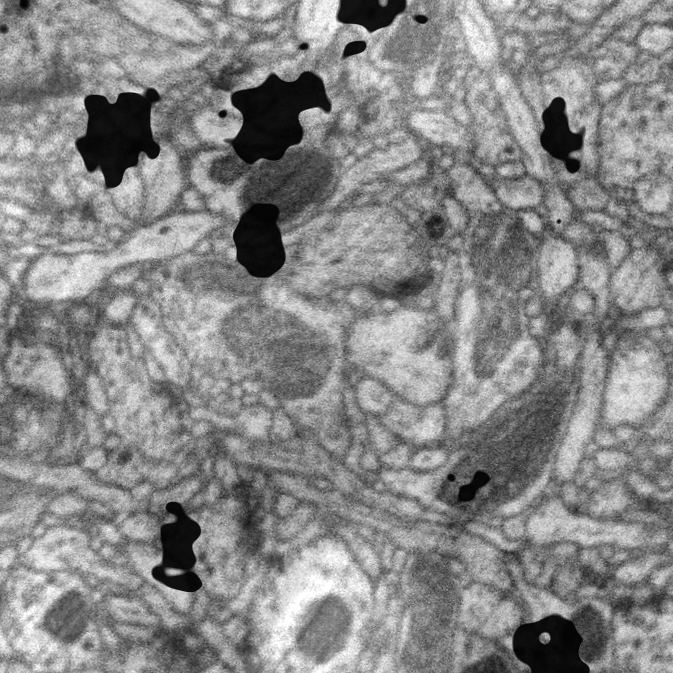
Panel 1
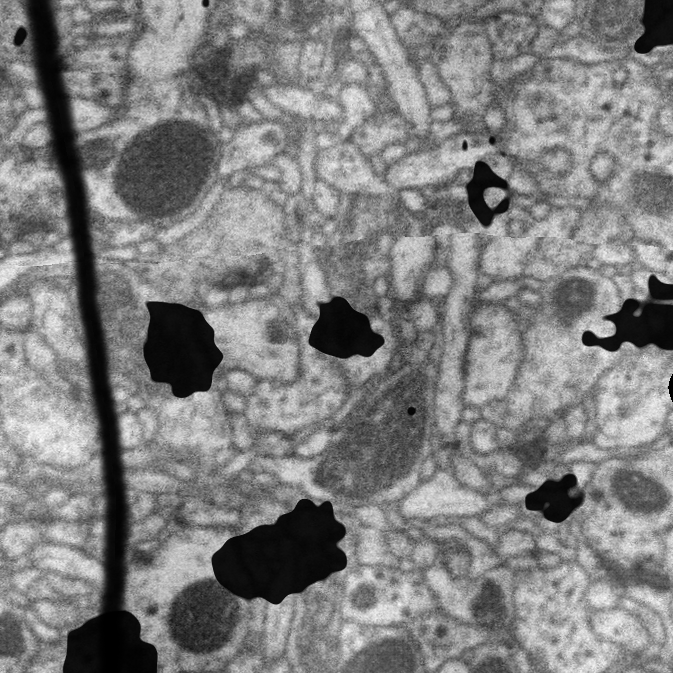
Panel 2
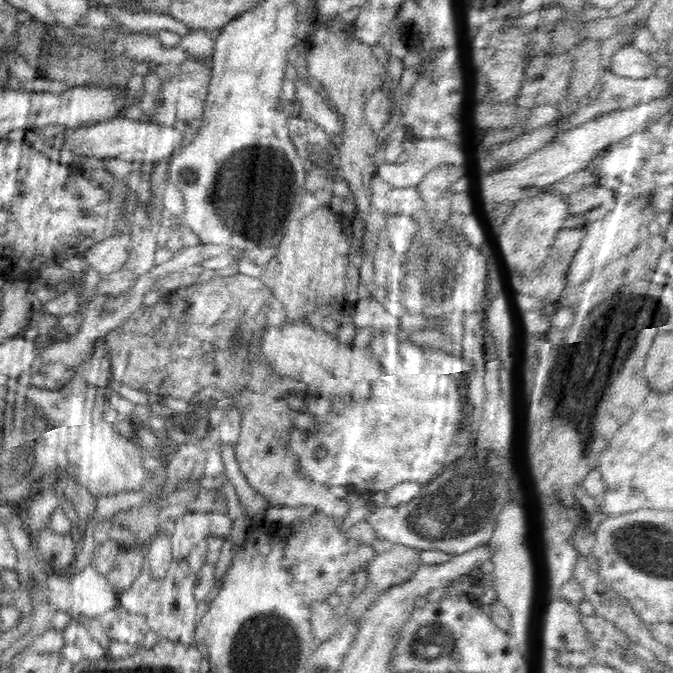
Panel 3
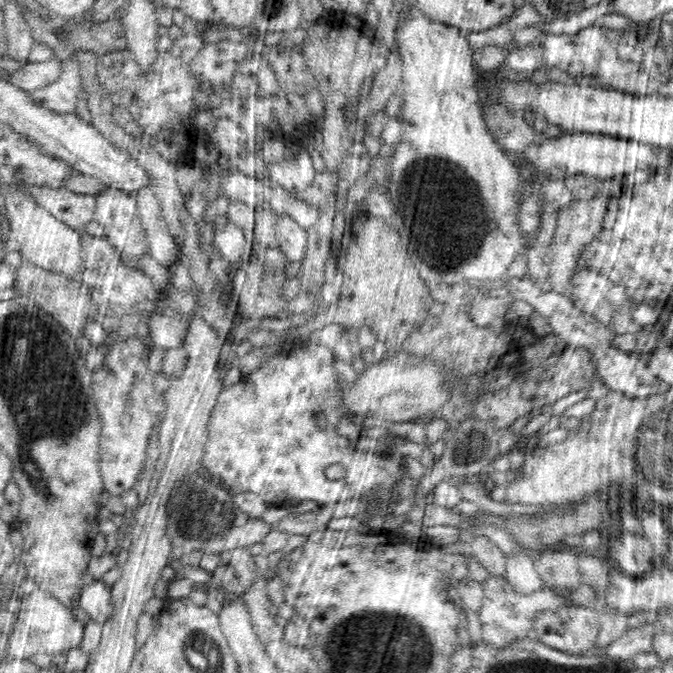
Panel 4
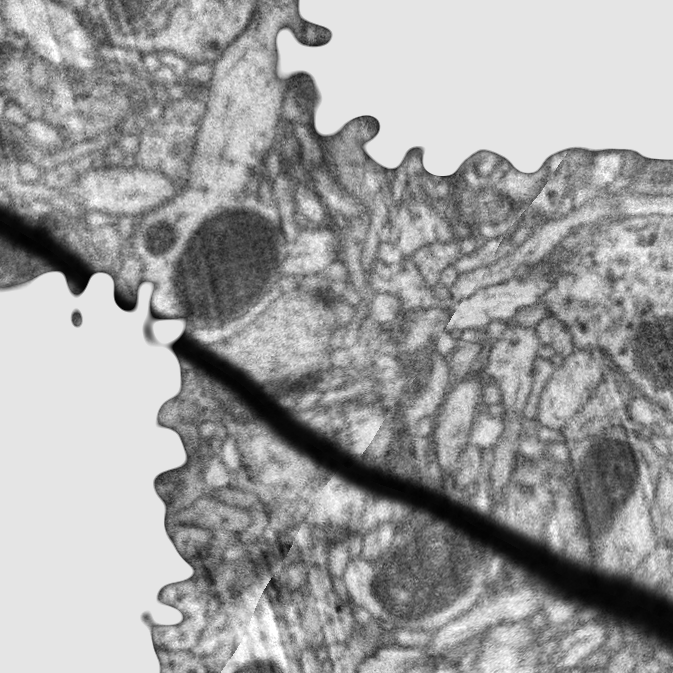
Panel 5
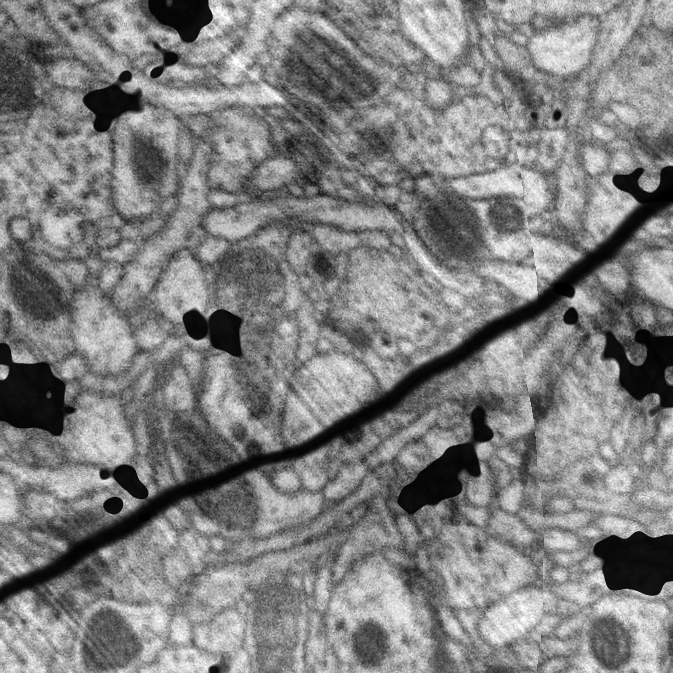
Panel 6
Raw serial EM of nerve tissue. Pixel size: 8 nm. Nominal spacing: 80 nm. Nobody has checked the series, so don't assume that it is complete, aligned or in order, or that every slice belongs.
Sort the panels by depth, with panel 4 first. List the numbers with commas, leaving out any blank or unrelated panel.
4, 3, 5, 2, 1, 6

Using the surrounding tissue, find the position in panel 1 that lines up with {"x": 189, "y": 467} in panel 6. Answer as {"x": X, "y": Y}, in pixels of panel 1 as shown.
{"x": 553, "y": 416}

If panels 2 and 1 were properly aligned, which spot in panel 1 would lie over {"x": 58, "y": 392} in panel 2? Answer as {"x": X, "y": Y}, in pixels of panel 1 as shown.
{"x": 152, "y": 390}

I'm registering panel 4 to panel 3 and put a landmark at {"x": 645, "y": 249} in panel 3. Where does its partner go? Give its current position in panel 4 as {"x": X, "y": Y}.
{"x": 21, "y": 263}

